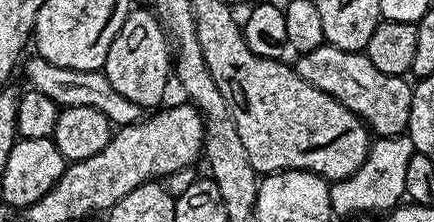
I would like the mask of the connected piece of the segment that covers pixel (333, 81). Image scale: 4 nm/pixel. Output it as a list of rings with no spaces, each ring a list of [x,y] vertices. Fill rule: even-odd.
[[[324,44],[313,52],[300,55],[295,67],[303,79],[309,80],[318,90],[333,96],[358,118],[362,118],[378,137],[393,138],[406,131],[411,111],[412,83],[407,83],[406,77],[379,71],[366,53]]]

